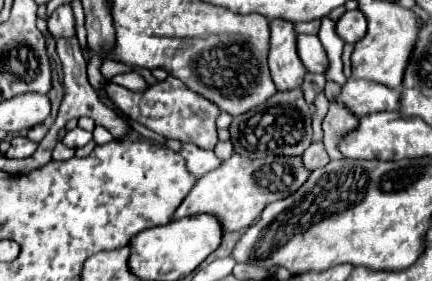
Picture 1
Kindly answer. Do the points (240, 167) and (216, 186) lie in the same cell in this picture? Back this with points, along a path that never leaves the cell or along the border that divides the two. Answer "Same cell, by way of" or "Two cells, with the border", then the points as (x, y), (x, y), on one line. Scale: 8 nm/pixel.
Same cell, by way of (229, 176)

